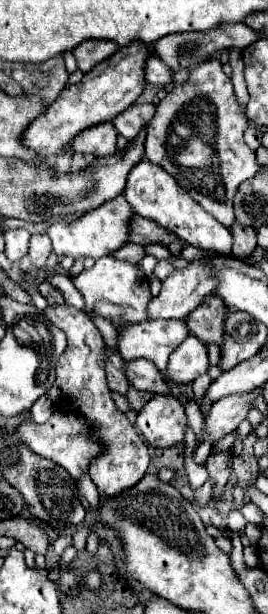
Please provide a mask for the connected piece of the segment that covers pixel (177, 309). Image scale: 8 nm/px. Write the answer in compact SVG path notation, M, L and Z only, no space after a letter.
M192 261L186 271L172 271L172 275L162 281L160 295L148 303L148 319L184 319L200 299L212 293L212 279Z

